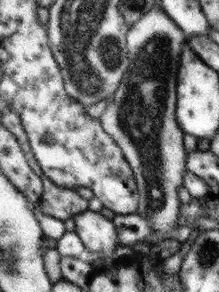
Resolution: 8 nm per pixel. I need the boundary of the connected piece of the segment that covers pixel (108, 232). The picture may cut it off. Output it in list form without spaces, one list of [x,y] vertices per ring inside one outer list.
[[[89,209],[73,216],[73,219],[75,232],[85,245],[87,253],[108,253],[116,250],[119,239],[113,220]]]

